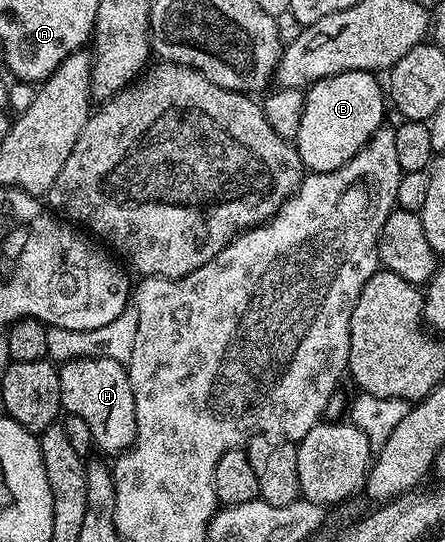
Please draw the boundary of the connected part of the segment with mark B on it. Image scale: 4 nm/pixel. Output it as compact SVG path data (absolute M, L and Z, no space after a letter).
M344 71L314 82L305 90L296 148L303 166L310 173L336 171L370 142L370 136L383 128L382 116L388 109L384 85L368 71Z

